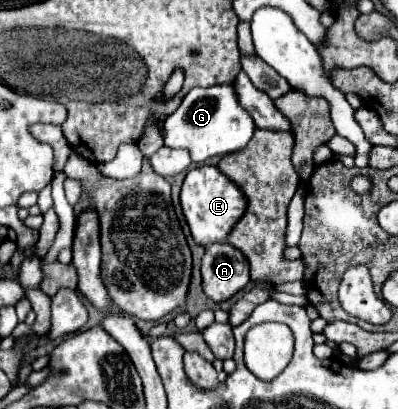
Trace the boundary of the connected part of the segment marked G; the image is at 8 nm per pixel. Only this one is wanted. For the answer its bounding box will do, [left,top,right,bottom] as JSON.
[162,85,254,163]

